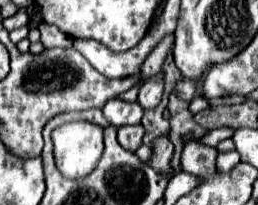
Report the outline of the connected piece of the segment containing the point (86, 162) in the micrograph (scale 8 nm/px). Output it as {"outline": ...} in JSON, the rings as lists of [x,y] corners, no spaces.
{"outline":[[[69,122],[53,130],[55,164],[67,178],[85,178],[103,154],[103,128],[93,122]]]}

